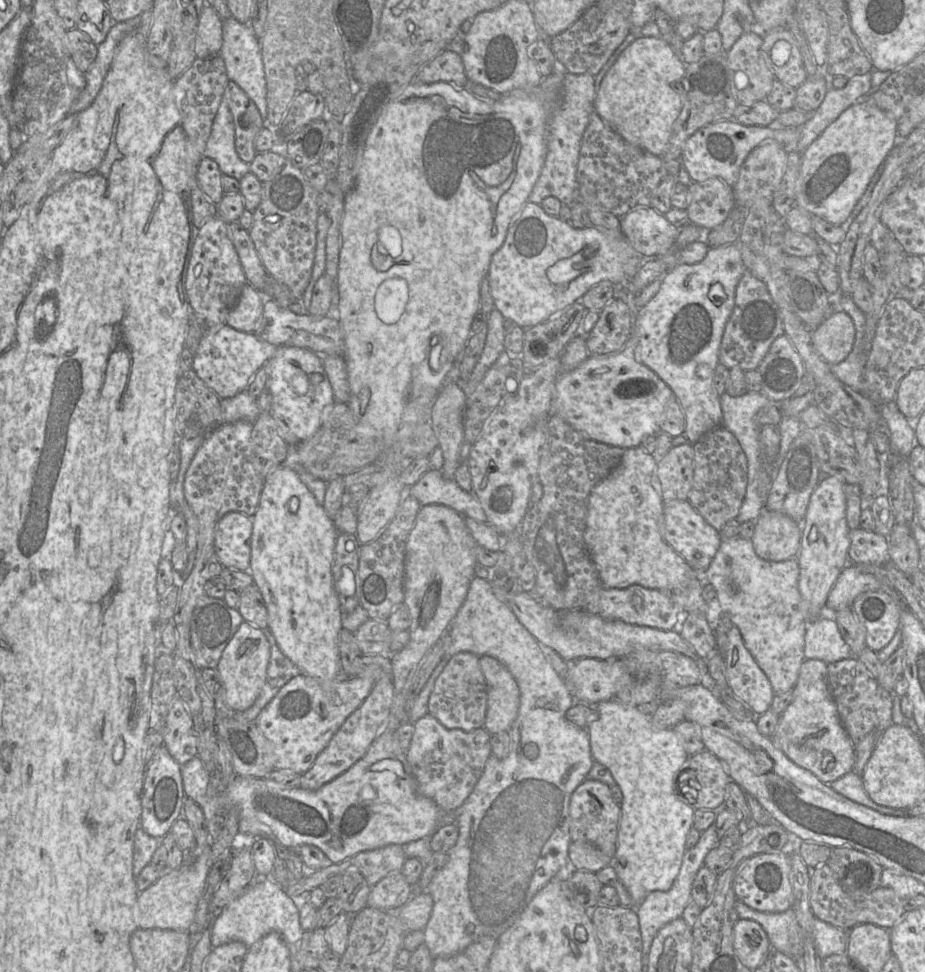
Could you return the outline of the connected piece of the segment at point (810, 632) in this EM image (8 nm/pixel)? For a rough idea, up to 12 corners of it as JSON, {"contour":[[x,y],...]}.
{"contour":[[808,620],[804,656],[826,664],[857,657],[835,620]]}

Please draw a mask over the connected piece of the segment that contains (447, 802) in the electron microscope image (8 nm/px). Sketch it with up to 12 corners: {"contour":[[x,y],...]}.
{"contour":[[414,722],[406,758],[443,812],[472,792],[491,751],[484,726]]}

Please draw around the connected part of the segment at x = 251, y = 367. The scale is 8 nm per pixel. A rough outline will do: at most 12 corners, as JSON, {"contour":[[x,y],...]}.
{"contour":[[207,327],[192,369],[220,399],[246,390],[277,347]]}

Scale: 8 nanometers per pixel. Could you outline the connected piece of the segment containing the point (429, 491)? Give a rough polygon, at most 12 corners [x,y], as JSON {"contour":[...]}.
{"contour":[[429,468],[407,492],[421,506],[443,504],[487,522],[474,494]]}

